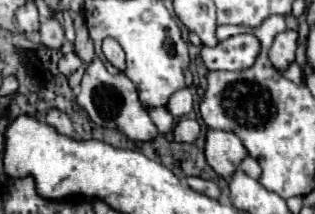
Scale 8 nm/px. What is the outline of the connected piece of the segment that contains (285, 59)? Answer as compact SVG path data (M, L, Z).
M282 31L274 37L274 43L268 51L270 55L270 61L272 65L278 69L278 71L284 71L292 61L294 61L294 53L296 53L296 39L298 39L298 33L296 31Z

